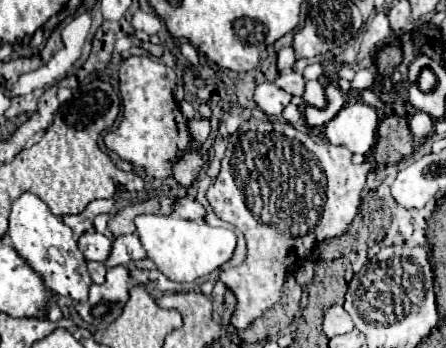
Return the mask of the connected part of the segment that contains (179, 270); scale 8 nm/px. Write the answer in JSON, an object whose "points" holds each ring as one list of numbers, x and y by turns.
{"points":[[137,216,135,226,143,248,151,258,135,262,136,267,152,270,157,264,157,268,173,282,195,282,197,278,209,276,233,258,237,246,237,236,233,230,213,228,203,220,183,220,177,216]]}

